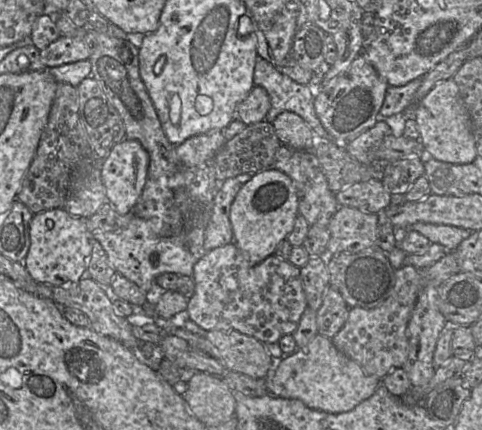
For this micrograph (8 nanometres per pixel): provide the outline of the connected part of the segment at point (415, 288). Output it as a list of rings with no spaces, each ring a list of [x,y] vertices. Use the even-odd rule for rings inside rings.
[[[448,252],[439,261],[426,268],[405,264],[396,269],[395,284],[388,298],[372,309],[350,308],[343,327],[331,339],[333,344],[345,356],[357,362],[367,374],[383,379],[393,369],[402,368],[407,360],[407,325],[421,291],[426,286],[439,287],[459,272],[454,252]]]

